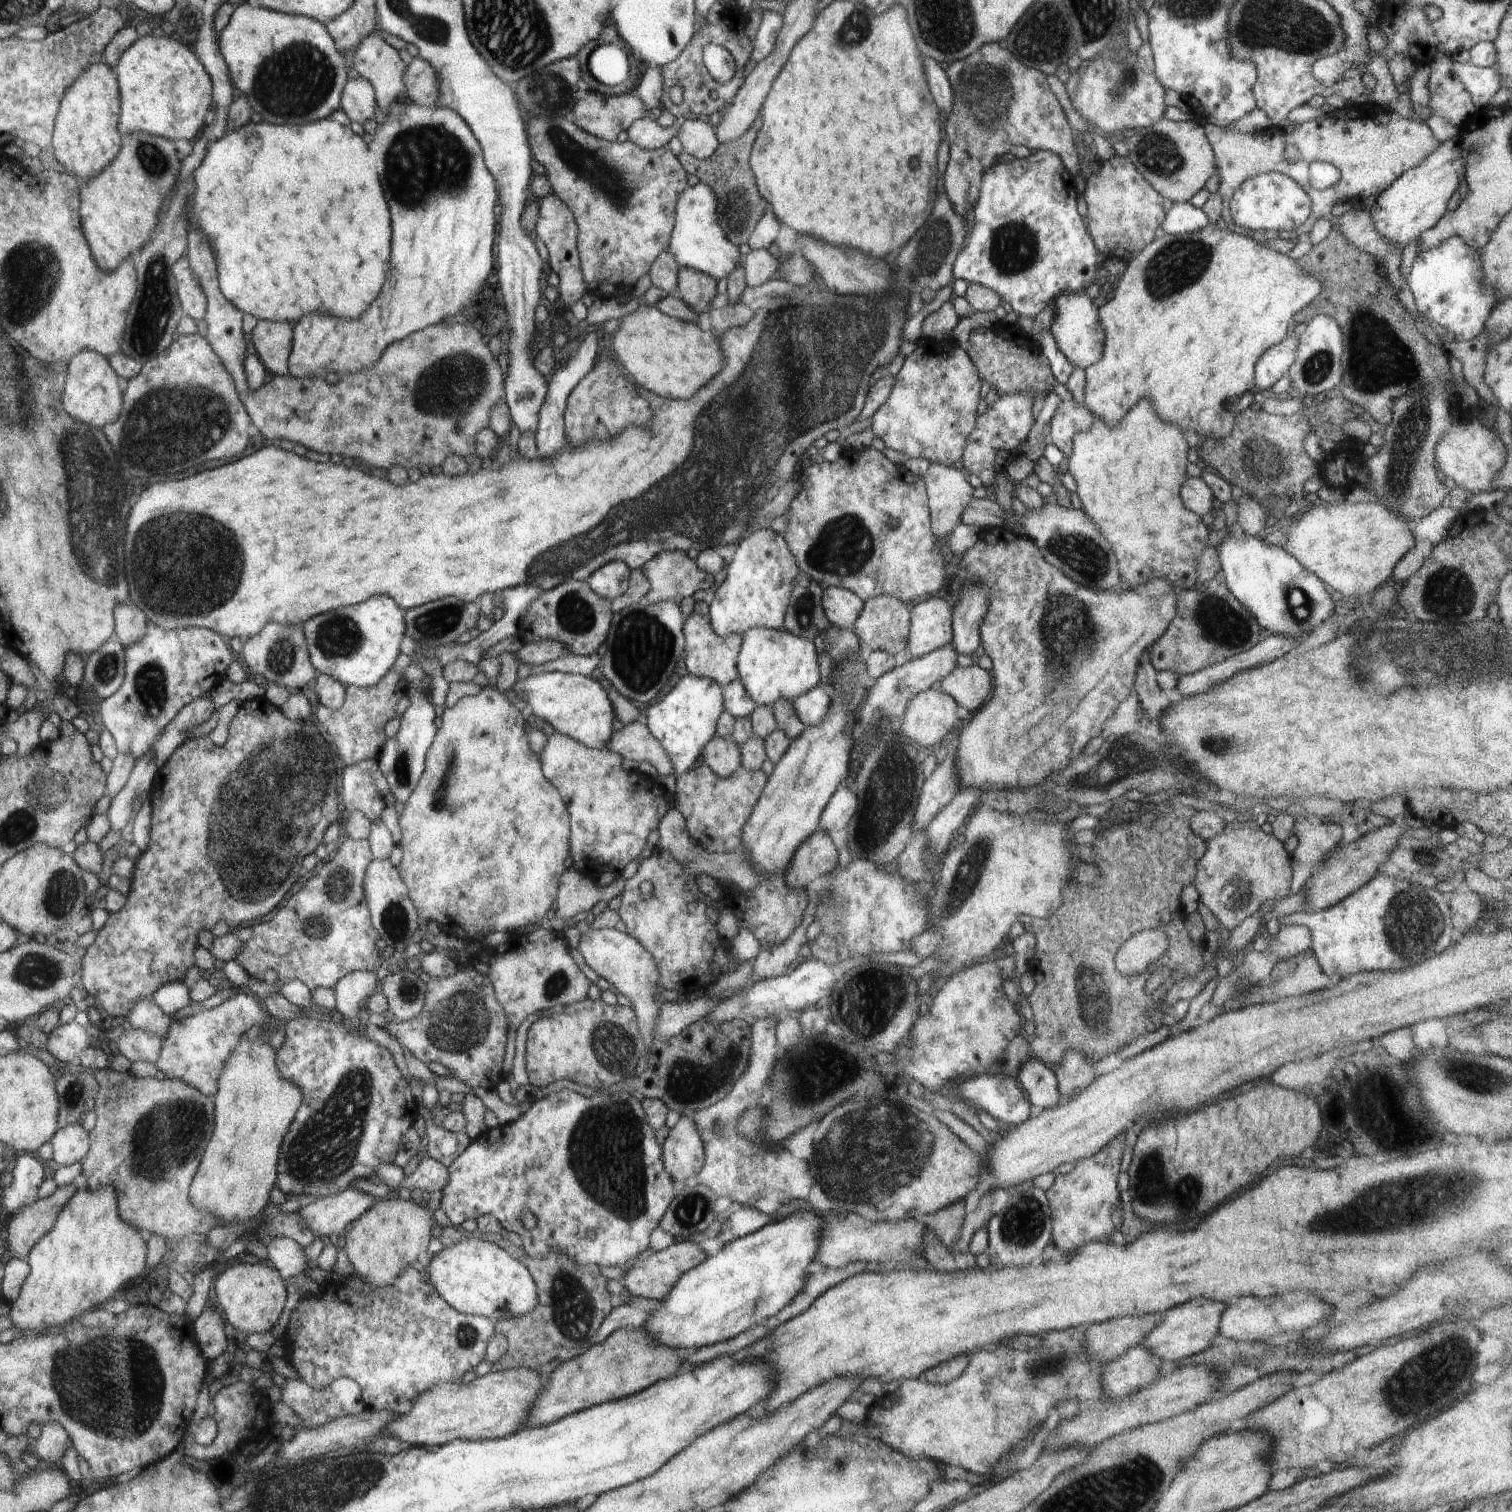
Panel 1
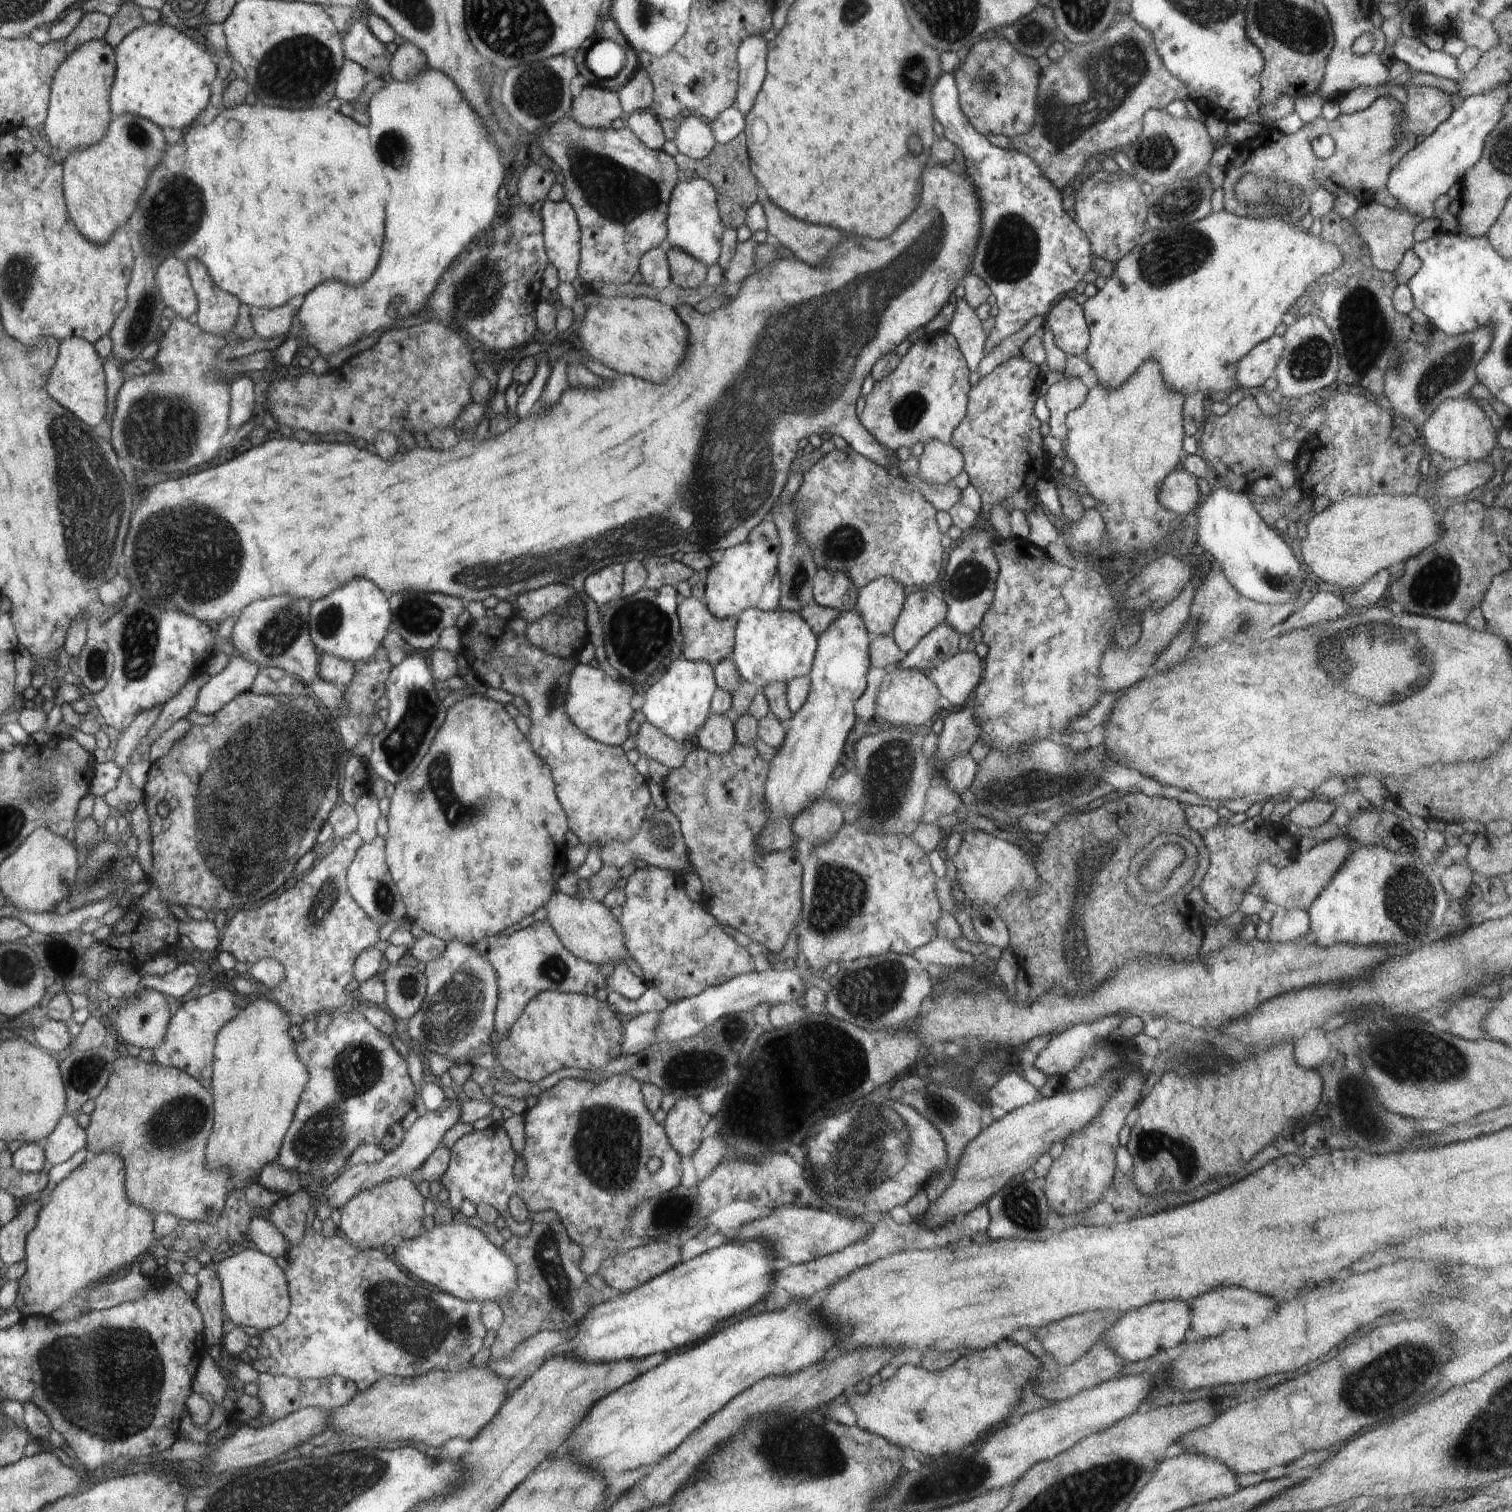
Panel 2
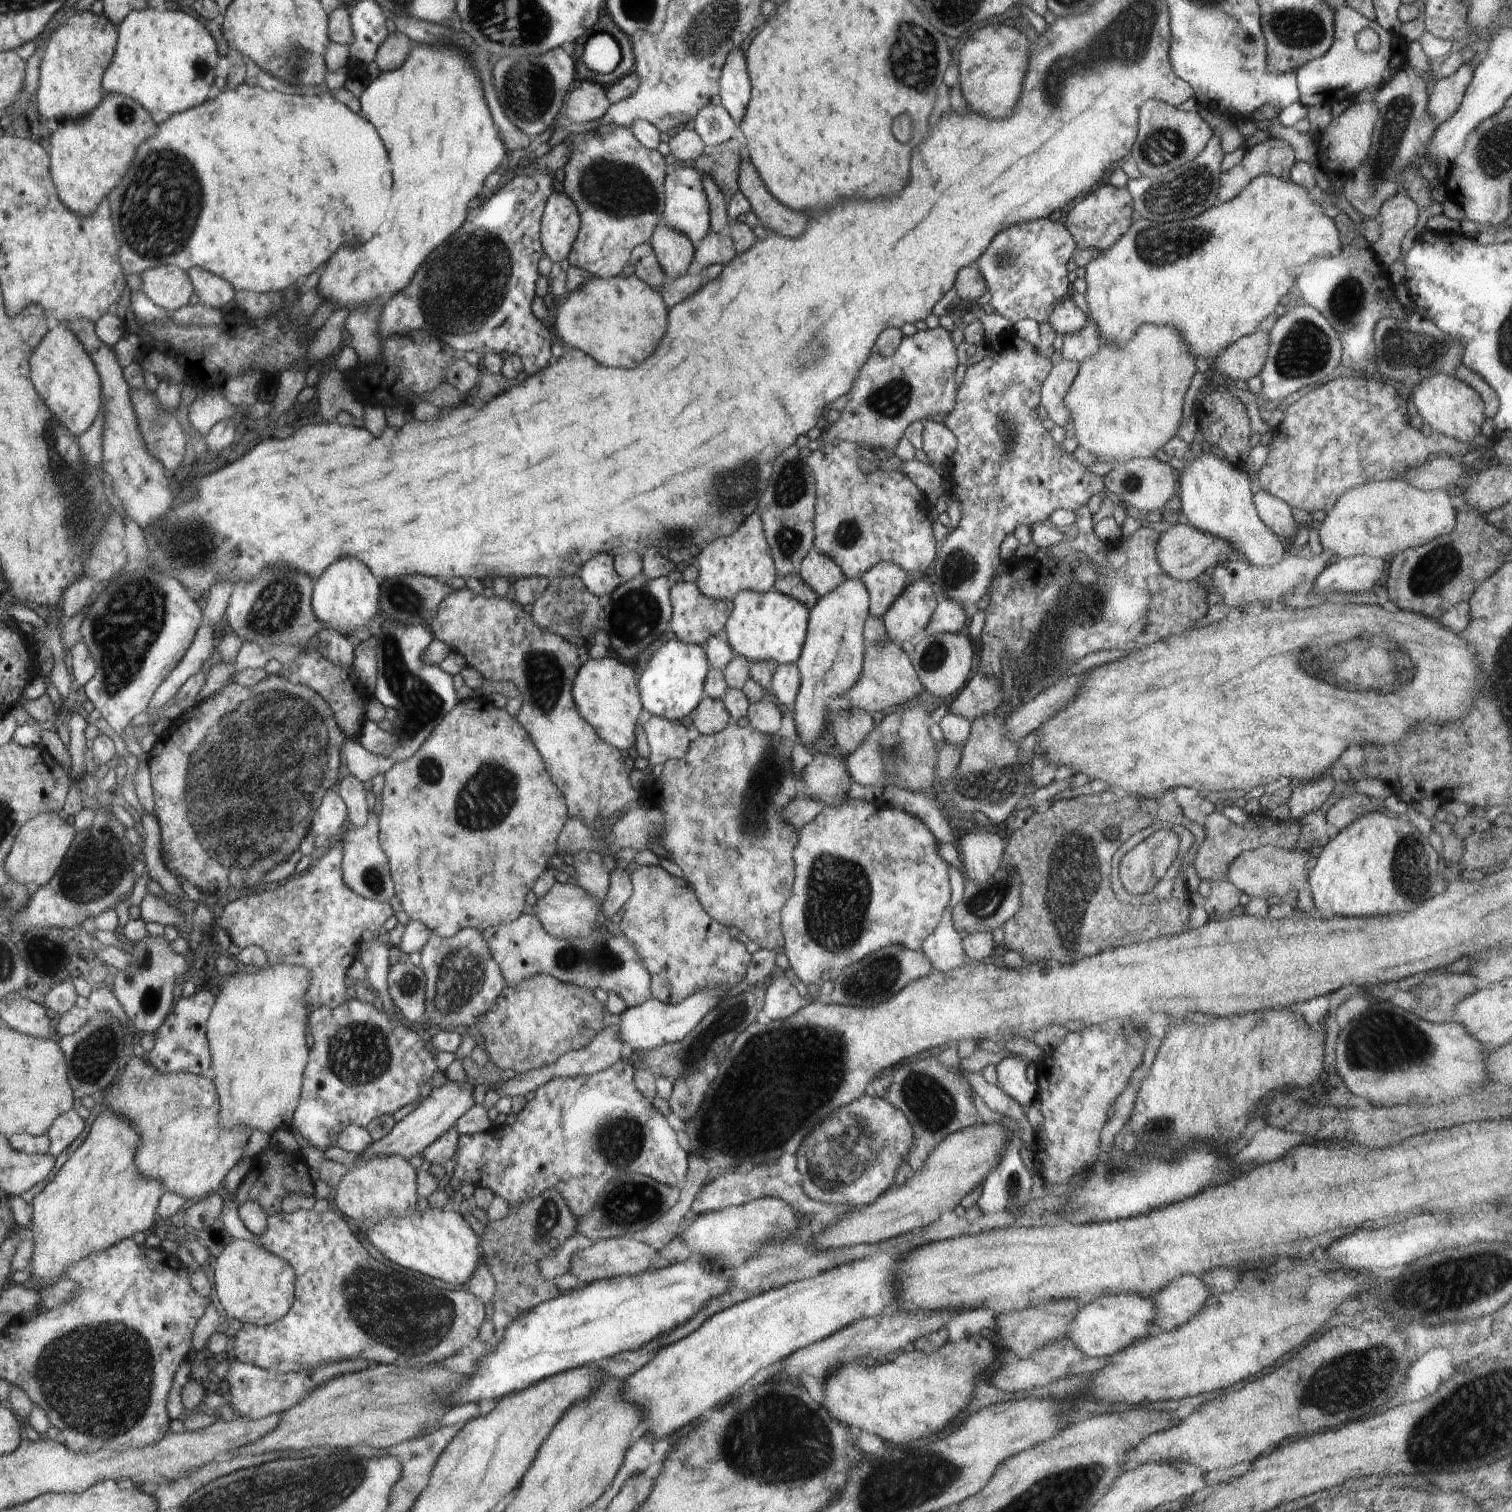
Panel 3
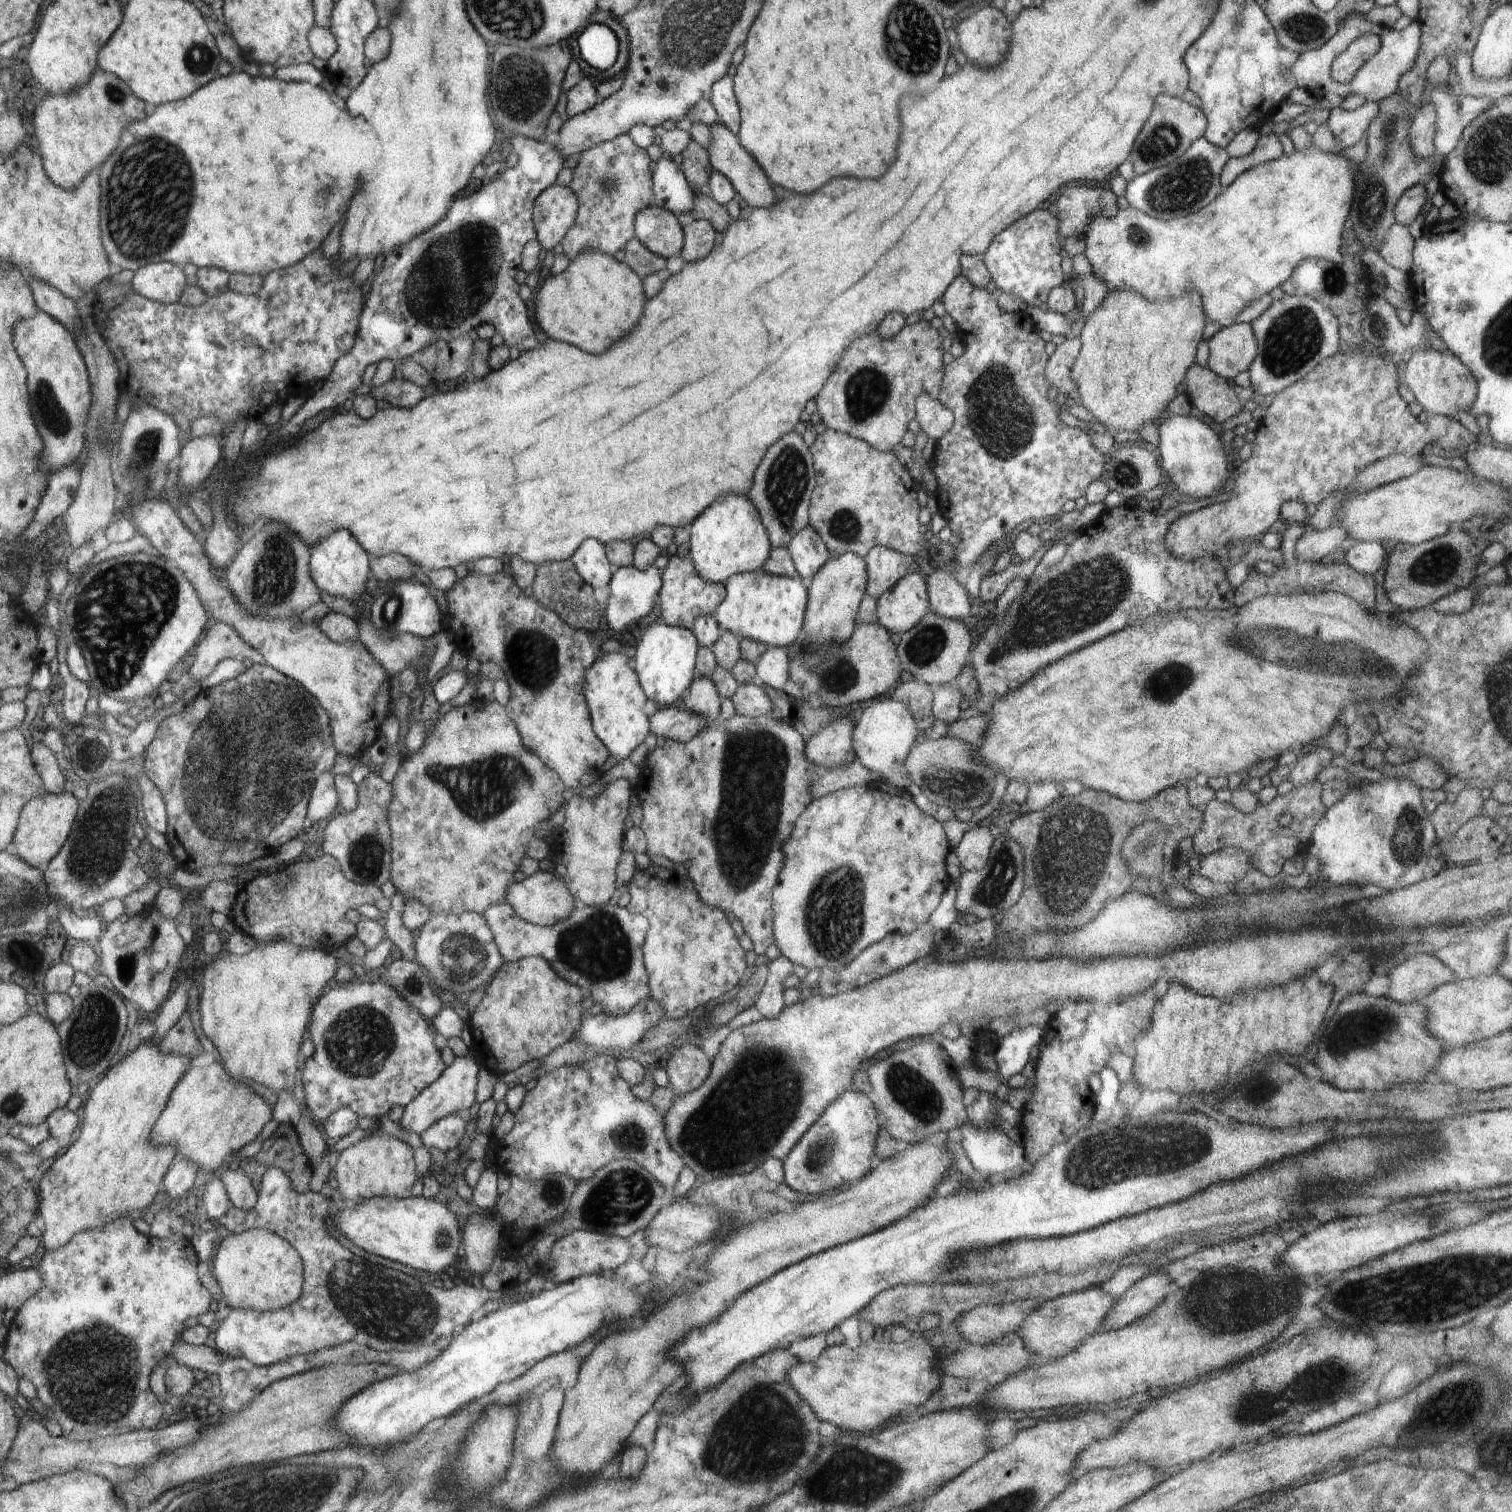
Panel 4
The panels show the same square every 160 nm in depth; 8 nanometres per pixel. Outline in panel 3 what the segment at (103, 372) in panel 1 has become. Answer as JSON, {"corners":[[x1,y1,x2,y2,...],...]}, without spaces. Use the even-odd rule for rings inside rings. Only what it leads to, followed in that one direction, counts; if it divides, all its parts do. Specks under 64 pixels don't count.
{"corners":[[60,323,54,329,49,330,39,345,40,348,36,347,36,352,31,354,31,380,36,380,35,389,40,392,39,395,43,397,43,401,55,414,56,419,68,428,73,435,82,435,84,431,90,430,104,406,102,378,99,376,99,371,87,349,83,347,83,343,66,324]]}

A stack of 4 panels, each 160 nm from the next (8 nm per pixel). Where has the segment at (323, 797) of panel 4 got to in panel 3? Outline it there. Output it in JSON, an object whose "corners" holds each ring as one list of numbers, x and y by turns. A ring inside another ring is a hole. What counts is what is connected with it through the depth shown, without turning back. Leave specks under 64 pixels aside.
{"corners":[[327,792,315,814,312,832,316,836,334,836,340,828,347,826,347,806,337,792]]}

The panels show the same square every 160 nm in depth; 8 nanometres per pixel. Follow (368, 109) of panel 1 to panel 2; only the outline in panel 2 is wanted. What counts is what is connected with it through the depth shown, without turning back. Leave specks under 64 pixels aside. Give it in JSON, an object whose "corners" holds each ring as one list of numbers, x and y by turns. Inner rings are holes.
{"corners":[[345,61,339,70,338,80,335,84,335,96,341,102,348,102,353,107,358,104,358,96,362,94,364,86,372,78,358,63]]}

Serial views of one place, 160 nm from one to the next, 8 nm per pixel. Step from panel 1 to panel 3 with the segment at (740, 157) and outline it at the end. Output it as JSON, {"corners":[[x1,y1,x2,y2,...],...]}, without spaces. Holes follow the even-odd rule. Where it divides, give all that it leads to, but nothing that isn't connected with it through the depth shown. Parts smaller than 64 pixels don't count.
{"corners":[[730,139,719,145,705,145,702,154,694,161,694,168,710,177,726,201,739,190,739,168,744,160,740,154,740,143]]}

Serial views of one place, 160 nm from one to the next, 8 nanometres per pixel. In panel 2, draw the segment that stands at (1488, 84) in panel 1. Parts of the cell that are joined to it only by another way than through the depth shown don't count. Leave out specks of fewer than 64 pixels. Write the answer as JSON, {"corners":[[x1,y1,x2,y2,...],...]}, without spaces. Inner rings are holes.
{"corners":[[1402,34,1394,52,1397,59,1409,66,1411,73,1428,72,1458,83,1465,77,1459,71,1456,58,1444,51,1431,51,1419,36,1406,37]]}

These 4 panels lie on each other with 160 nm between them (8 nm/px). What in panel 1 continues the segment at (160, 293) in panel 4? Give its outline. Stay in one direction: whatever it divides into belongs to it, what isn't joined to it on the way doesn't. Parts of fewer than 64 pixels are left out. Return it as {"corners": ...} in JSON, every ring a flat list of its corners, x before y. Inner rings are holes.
{"corners":[[182,255,174,264,172,274,176,279,177,295,184,314,198,322,207,314,207,297,188,257]]}

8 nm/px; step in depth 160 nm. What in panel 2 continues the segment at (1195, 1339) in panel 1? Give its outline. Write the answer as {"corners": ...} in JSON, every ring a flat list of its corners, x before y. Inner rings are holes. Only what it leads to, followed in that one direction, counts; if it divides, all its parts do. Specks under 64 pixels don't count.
{"corners":[[1178,1299,1156,1301,1124,1313,1111,1329,1103,1336,1102,1342,1108,1343,1113,1351,1126,1363,1143,1361,1156,1353,1180,1349,1186,1344,1185,1334,1191,1330,1191,1306]]}

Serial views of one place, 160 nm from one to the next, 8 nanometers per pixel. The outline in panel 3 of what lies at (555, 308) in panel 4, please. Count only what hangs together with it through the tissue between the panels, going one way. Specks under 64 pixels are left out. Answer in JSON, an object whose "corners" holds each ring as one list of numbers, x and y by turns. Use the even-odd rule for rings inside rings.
{"corners":[[589,276,586,284,580,289,568,293,566,302,557,307,552,313,552,326,556,327,558,334,564,338,566,344,588,352,590,356,596,356,600,364,608,366,622,366,622,368,634,368,642,364,648,356,654,354,658,344,662,342,666,328,668,328,668,308,662,302,662,294,653,289,645,281,638,277,594,277]]}

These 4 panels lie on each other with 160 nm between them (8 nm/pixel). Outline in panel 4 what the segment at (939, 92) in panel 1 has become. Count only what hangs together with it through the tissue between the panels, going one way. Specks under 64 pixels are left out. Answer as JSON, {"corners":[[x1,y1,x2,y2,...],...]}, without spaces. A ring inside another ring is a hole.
{"corners":[[1036,209,1028,216,1023,216,1002,234,998,234,982,255,992,284,1002,292,1018,296,1028,308,1042,306,1053,288,1069,282,1060,266,1062,241,1059,220,1048,210]]}

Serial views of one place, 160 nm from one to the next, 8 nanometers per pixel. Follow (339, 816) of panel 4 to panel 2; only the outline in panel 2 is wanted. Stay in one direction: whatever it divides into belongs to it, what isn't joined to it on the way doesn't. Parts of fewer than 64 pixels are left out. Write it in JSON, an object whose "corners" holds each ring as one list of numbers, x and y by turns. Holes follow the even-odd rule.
{"corners":[[377,834,371,843,364,843,359,848,358,855,355,856,347,870,347,887,360,906,380,924,400,922,404,918,407,908,404,908,405,901,400,896,395,879,391,876,386,861,386,840,382,836]]}

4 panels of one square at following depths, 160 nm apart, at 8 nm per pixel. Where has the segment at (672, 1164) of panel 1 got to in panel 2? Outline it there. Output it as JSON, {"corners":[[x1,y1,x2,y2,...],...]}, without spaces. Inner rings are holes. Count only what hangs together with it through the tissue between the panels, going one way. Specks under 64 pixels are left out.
{"corners":[[700,1098,676,1100,663,1123,668,1140,680,1156,691,1158,701,1145,702,1130,712,1117,700,1109,699,1103]]}

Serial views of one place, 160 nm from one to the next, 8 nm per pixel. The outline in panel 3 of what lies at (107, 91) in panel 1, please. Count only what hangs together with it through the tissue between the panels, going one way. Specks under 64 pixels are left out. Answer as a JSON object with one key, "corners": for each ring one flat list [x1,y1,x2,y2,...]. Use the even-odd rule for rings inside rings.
{"corners":[[70,11,62,18,58,27,50,33,51,37,44,44,44,52,40,65,39,89,34,97,33,108,45,116,51,123,56,124,62,120,77,121,91,115,92,111,103,102,106,92,103,90,103,76,111,66,115,56,115,47,118,46,118,26,104,14,96,15,90,11]]}

